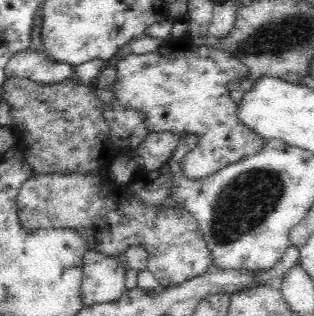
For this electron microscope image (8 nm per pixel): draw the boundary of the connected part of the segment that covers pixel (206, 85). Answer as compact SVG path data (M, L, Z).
M182 43L178 48L168 51L168 47L156 50L154 53L144 55L132 54L129 51L118 56L114 61L116 68L115 89L119 96L117 101L132 110L144 113L144 118L150 125L149 131L169 131L176 135L199 135L199 141L191 152L182 156L182 168L188 179L202 179L220 171L230 163L236 163L246 155L252 155L260 150L264 138L260 138L252 129L246 127L236 116L238 106L228 94L227 83L230 79L246 78L248 68L239 59L224 51L216 51L206 46L198 46L194 49L184 46Z

